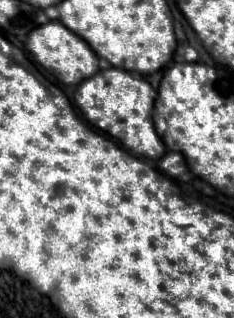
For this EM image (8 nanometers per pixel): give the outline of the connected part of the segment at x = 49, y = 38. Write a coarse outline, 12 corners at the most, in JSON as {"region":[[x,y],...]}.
{"region":[[58,20],[36,26],[26,48],[62,84],[98,72],[98,56]]}

